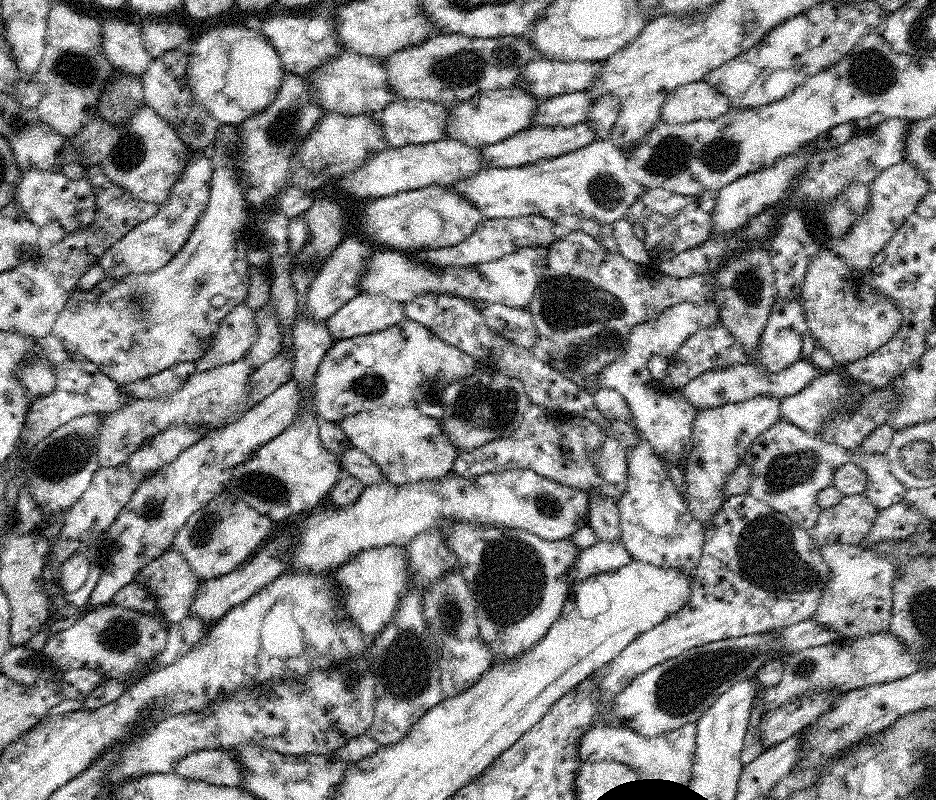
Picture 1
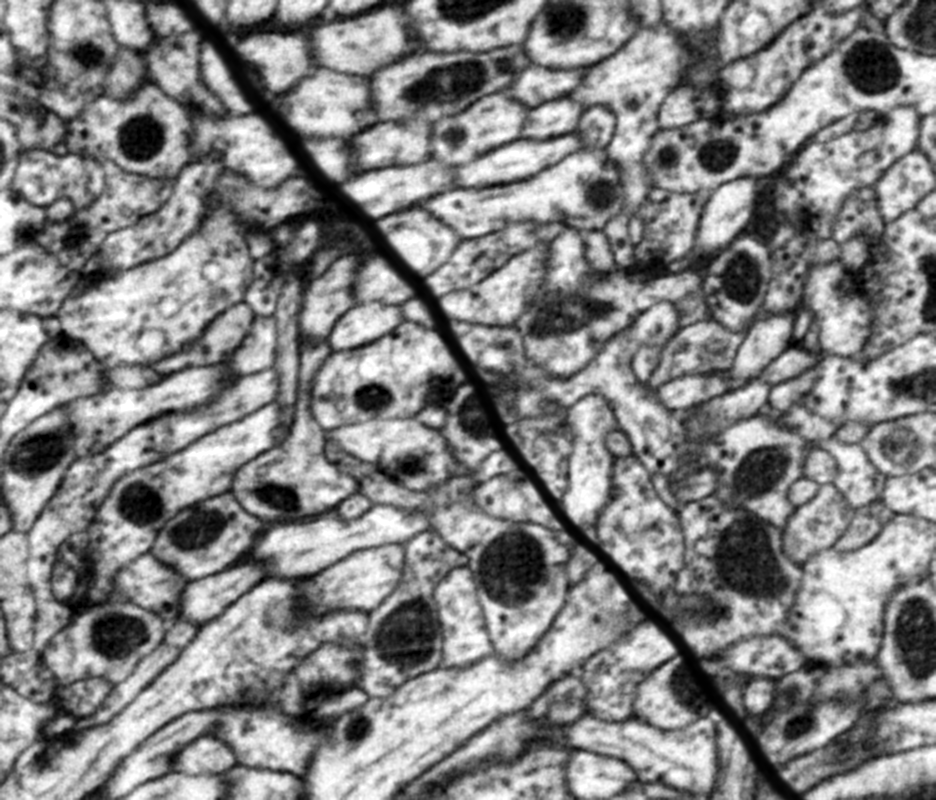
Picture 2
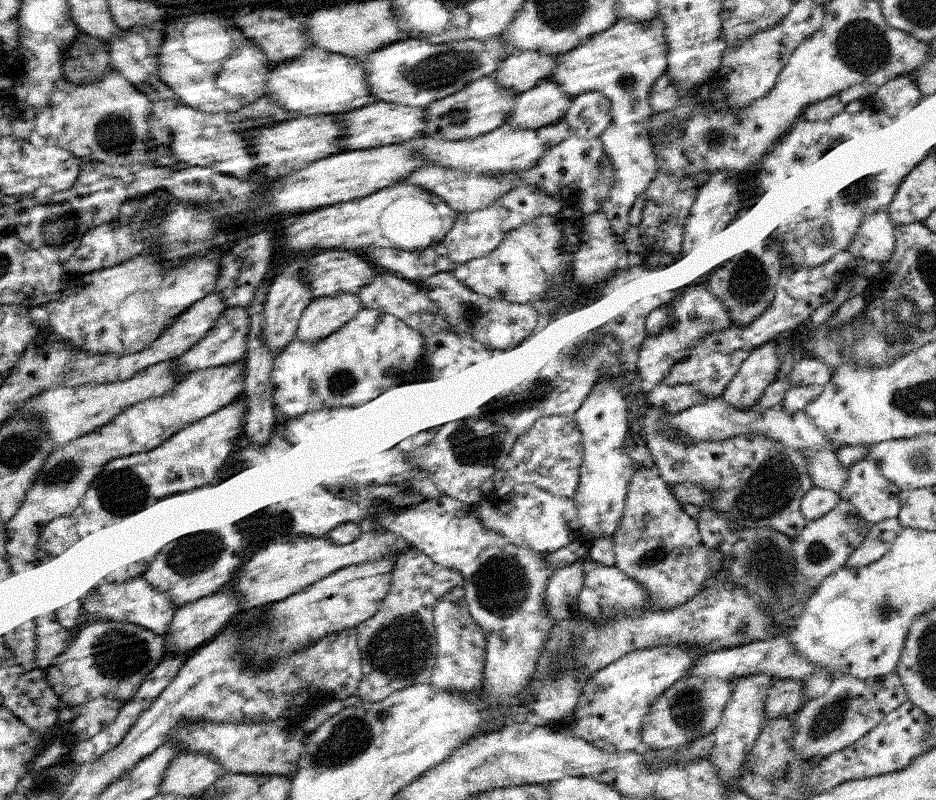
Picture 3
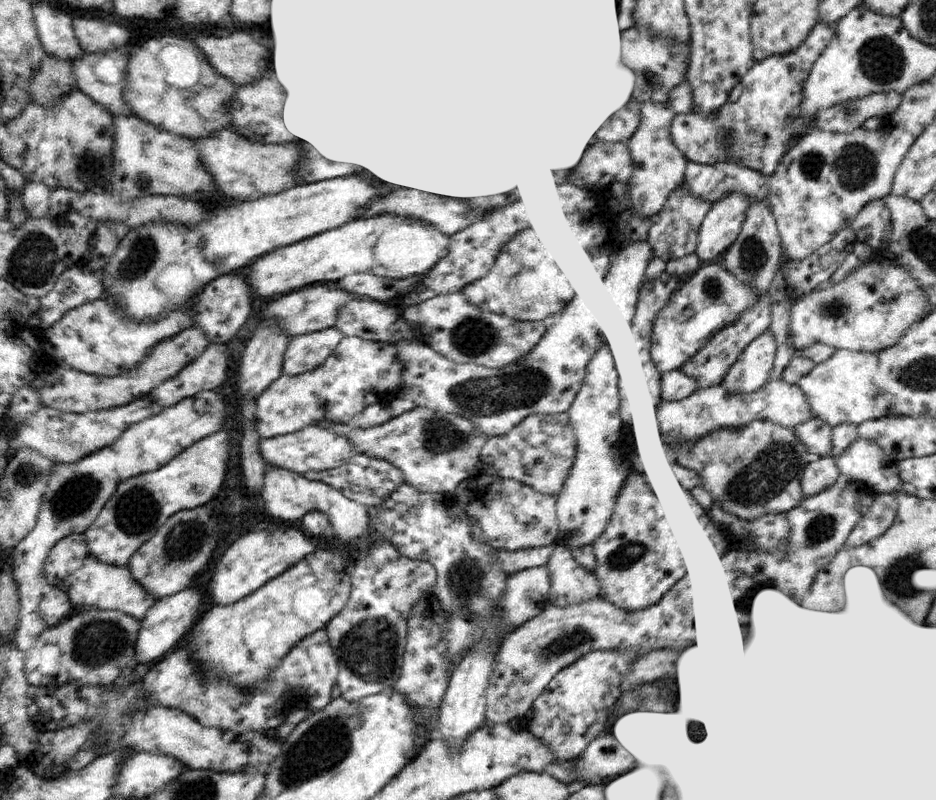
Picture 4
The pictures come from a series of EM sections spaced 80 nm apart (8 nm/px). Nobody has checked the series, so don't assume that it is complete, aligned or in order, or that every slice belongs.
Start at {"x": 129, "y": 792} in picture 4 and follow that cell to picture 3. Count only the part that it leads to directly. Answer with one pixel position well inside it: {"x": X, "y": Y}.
{"x": 190, "y": 774}

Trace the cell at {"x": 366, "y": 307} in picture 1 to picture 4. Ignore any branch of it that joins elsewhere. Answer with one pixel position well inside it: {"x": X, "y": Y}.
{"x": 306, "y": 353}

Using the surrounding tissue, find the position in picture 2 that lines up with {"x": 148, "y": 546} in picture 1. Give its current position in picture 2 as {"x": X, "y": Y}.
{"x": 137, "y": 545}

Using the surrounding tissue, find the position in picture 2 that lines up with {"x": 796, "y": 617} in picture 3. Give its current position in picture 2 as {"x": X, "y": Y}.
{"x": 772, "y": 611}

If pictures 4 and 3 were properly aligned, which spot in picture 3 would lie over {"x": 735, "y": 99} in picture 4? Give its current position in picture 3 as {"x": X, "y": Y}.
{"x": 709, "y": 92}

